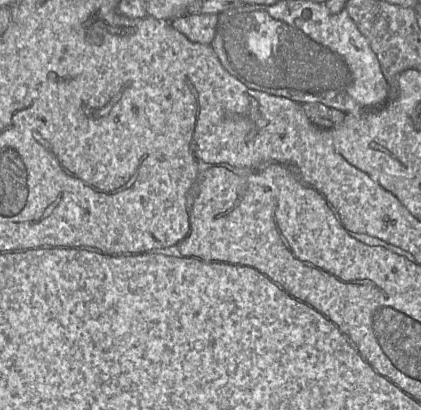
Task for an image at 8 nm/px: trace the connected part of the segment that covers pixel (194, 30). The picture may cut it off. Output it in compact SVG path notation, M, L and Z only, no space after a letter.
M190 13L171 20L170 23L190 41L211 44L216 34L218 19L218 14Z

